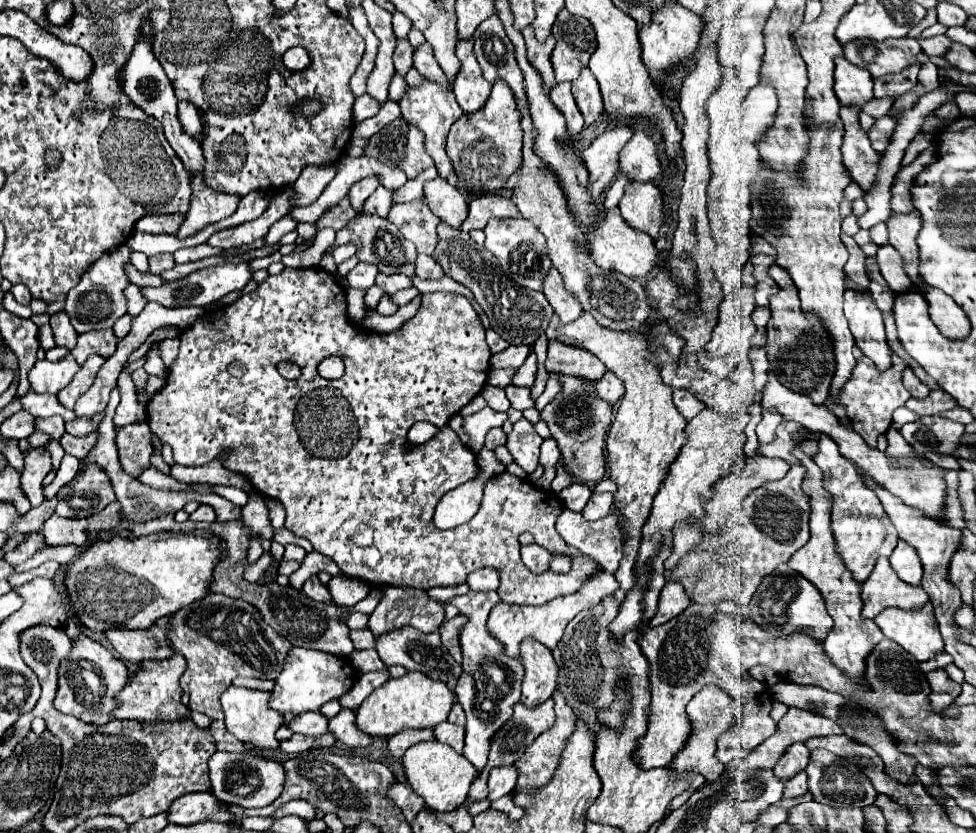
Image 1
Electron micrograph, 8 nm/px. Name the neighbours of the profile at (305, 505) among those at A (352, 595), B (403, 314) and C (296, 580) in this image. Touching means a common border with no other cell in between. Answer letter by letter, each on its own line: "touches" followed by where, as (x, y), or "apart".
A: touches (357, 578)
B: touches (394, 329)
C: touches (330, 558)

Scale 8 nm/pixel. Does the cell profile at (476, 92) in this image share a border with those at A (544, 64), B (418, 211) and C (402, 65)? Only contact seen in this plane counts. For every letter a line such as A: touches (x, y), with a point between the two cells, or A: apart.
A: apart
B: apart
C: apart

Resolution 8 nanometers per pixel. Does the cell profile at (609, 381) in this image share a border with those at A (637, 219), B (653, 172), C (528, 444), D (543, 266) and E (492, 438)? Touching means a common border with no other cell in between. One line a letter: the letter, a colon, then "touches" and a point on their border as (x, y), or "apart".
A: apart
B: apart
C: apart
D: apart
E: apart

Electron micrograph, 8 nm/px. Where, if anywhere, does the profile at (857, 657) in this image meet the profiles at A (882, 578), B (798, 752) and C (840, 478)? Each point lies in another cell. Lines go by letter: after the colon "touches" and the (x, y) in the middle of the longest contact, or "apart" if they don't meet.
A: touches (863, 605)
B: apart
C: touches (830, 524)

